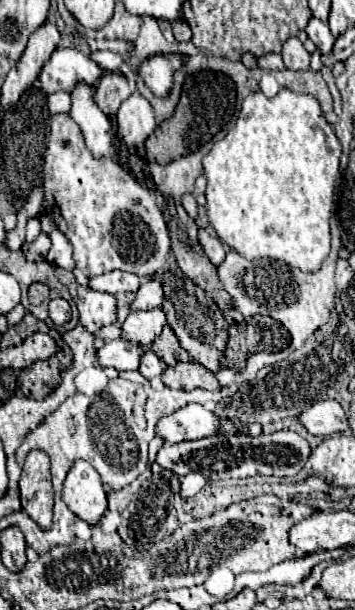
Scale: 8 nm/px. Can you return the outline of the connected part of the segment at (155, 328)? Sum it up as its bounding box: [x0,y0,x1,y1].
[122,310,166,346]

